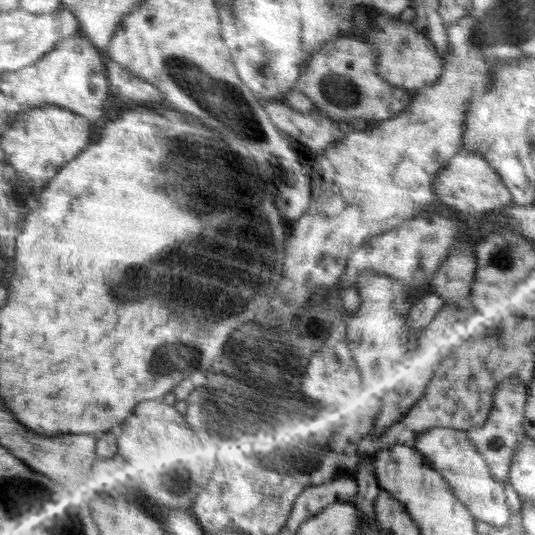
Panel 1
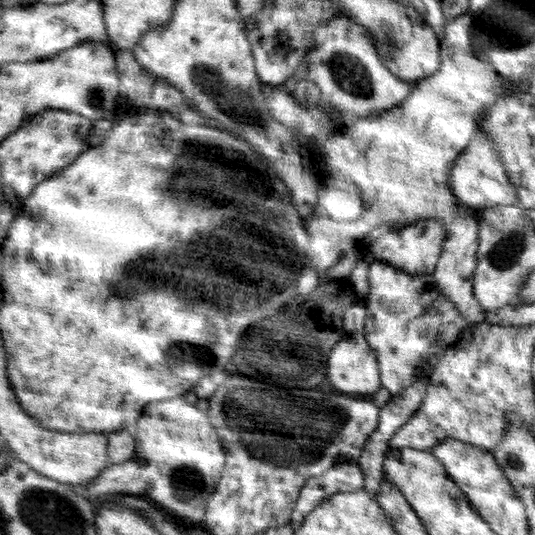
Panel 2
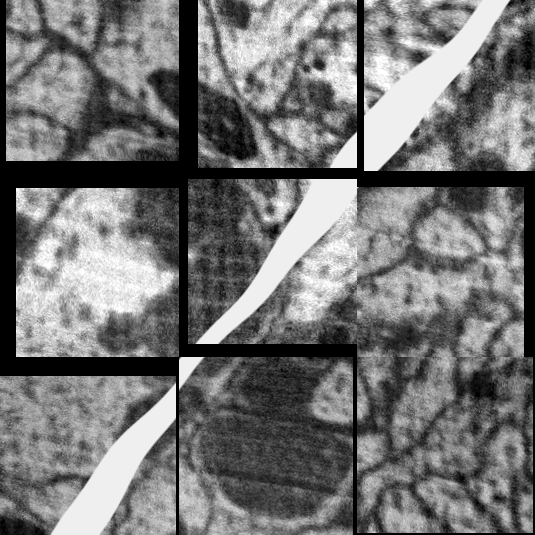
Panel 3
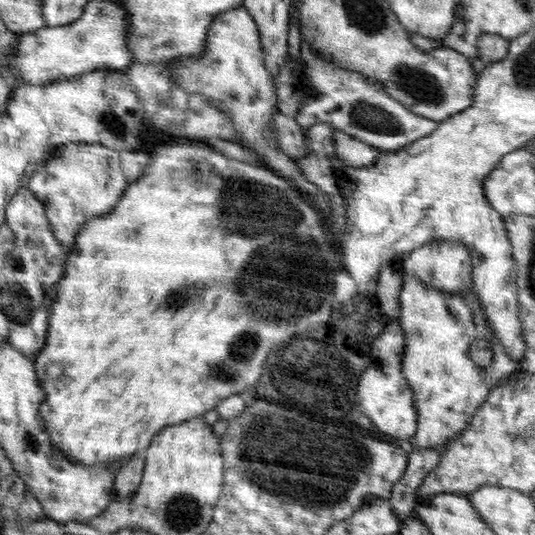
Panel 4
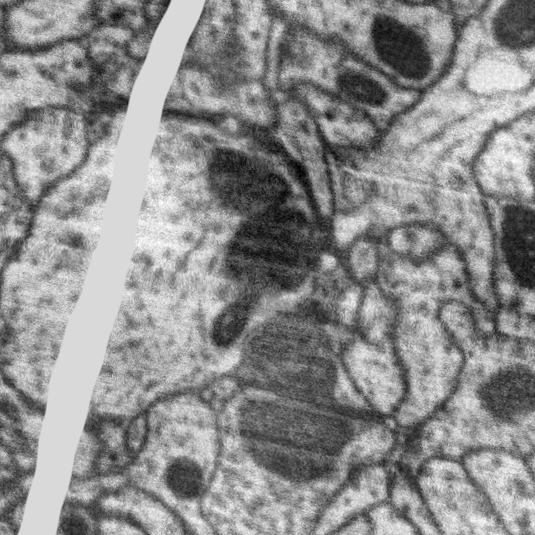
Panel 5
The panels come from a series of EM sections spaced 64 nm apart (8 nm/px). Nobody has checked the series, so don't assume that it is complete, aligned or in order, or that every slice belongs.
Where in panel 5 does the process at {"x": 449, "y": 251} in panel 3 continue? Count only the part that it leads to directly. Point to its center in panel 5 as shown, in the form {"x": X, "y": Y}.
{"x": 506, "y": 169}

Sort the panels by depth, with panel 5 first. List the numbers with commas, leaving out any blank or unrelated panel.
5, 4, 2, 1, 3

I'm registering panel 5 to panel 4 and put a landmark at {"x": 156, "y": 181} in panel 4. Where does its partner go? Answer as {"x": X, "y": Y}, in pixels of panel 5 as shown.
{"x": 111, "y": 140}

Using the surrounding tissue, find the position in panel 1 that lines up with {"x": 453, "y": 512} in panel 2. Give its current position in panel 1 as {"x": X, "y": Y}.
{"x": 438, "y": 500}

